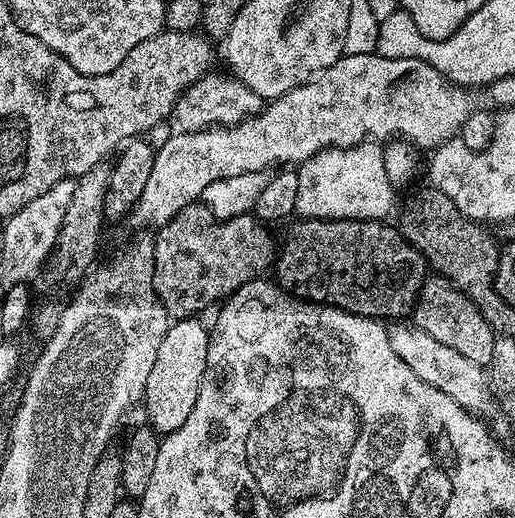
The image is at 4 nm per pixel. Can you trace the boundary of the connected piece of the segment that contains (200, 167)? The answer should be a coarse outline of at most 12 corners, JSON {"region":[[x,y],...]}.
{"region":[[343,55],[238,124],[155,149],[130,220],[163,226],[210,182],[466,119],[455,83]]}

